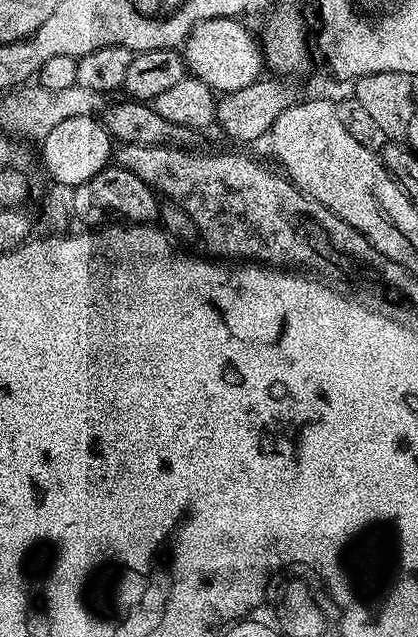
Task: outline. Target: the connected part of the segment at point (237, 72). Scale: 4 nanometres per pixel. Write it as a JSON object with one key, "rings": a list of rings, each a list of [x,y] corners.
{"rings":[[[234,16],[213,18],[201,22],[187,35],[181,45],[181,55],[190,75],[205,82],[217,94],[245,90],[265,72],[265,57],[260,41]]]}

